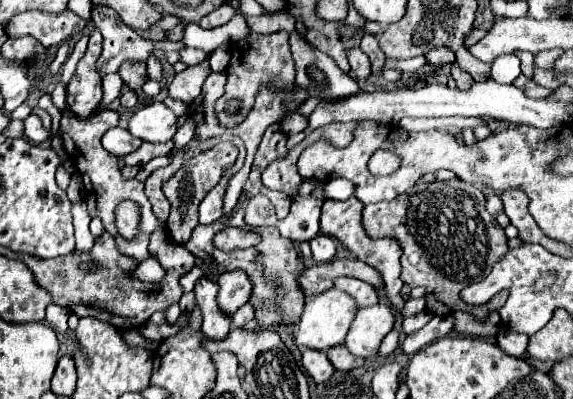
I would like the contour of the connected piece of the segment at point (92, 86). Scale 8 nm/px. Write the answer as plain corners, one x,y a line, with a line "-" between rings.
94,29
89,36
86,52
78,62
76,73
68,83
68,109
78,115
90,115
102,97
102,79
96,71
96,62
102,51
103,37

